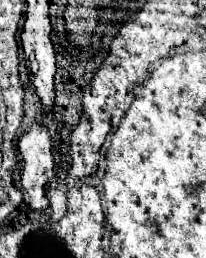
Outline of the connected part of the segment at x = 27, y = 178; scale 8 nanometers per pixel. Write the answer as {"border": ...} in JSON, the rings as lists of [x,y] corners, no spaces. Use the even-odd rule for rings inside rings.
{"border":[[[32,125],[18,141],[18,153],[22,157],[20,183],[28,195],[28,207],[32,211],[44,211],[48,207],[46,189],[54,179],[52,141],[44,125]]]}

